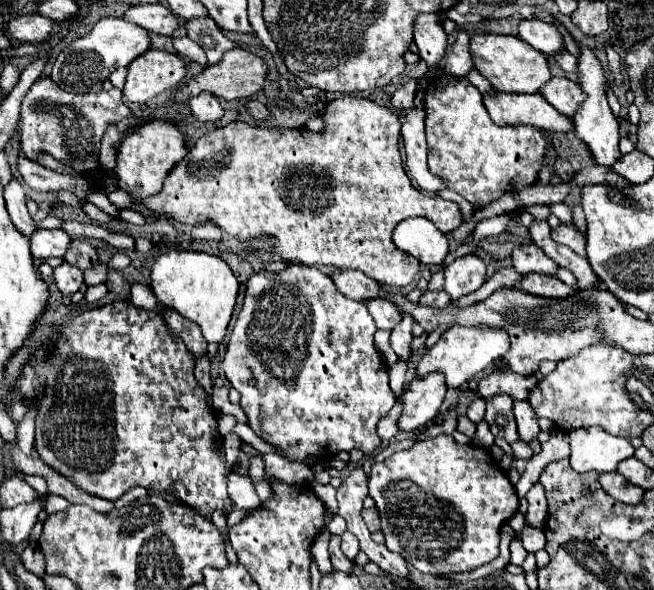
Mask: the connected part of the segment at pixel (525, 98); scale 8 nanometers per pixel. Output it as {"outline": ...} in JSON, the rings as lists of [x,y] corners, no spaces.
{"outline":[[[495,90],[495,94],[483,96],[483,104],[499,126],[529,124],[553,132],[571,130],[571,120],[559,114],[541,94],[505,94]]]}

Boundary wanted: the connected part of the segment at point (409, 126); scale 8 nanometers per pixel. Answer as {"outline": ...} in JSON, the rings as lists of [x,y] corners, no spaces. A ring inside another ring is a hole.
{"outline":[[[391,100],[385,104],[401,122],[401,136],[405,142],[407,152],[407,166],[411,178],[419,184],[421,190],[435,194],[437,190],[445,188],[445,182],[437,176],[433,176],[427,168],[427,142],[425,142],[425,112],[419,108],[399,110],[391,104]]]}

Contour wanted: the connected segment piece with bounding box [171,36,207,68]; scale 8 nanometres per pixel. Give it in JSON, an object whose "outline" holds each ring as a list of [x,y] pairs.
{"outline":[[[171,36],[171,40],[173,40],[173,48],[175,48],[175,50],[177,50],[181,56],[187,56],[187,58],[191,58],[191,60],[199,62],[203,68],[207,66],[205,52],[203,52],[203,48],[201,48],[197,42],[189,40],[187,36],[181,36],[181,38]]]}

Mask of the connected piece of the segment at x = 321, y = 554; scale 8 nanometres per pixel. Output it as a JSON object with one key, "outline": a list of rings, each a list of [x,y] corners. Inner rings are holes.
{"outline":[[[323,530],[323,532],[315,538],[315,544],[313,544],[313,548],[311,548],[311,554],[313,554],[313,558],[315,558],[317,568],[319,568],[321,574],[333,572],[333,566],[331,566],[331,560],[329,560],[329,552],[327,552],[329,536],[331,536],[331,534],[329,534],[327,530]]]}

